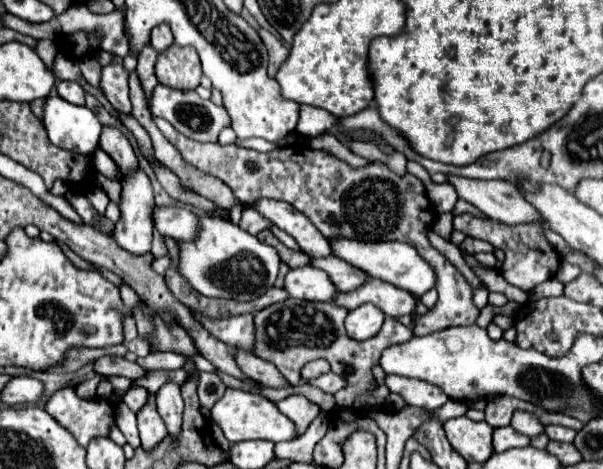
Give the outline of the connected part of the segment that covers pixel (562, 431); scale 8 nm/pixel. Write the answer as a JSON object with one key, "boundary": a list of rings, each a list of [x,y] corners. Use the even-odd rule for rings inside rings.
{"boundary":[[[545,426],[545,432],[551,440],[559,440],[559,442],[573,442],[575,438],[575,430],[565,426]]]}

